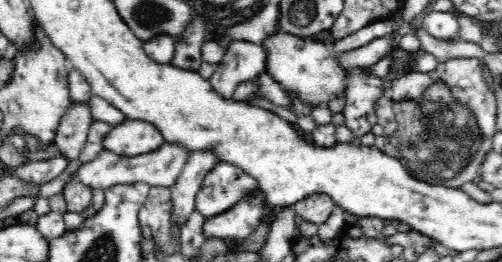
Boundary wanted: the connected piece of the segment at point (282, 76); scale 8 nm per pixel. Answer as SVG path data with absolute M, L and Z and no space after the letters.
M380 20L370 24L368 27L359 29L359 31L336 40L332 45L328 45L325 41L319 42L308 36L299 37L279 31L275 35L271 35L262 43L267 52L267 69L268 75L271 76L283 89L294 91L299 99L308 101L313 105L325 106L325 103L333 97L339 95L345 89L345 77L347 73L337 64L335 55L341 51L349 51L349 49L357 49L359 45L369 43L373 37L381 37L387 35L396 28L396 23L390 23L387 20Z

